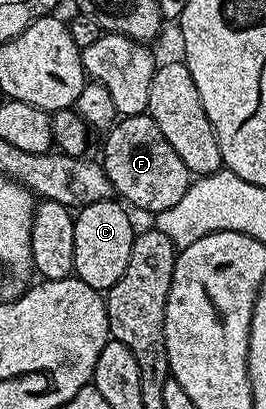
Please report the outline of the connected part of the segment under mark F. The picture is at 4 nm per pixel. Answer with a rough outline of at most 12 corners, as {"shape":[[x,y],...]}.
{"shape":[[151,116],[117,119],[104,172],[133,209],[170,210],[190,173]]}

